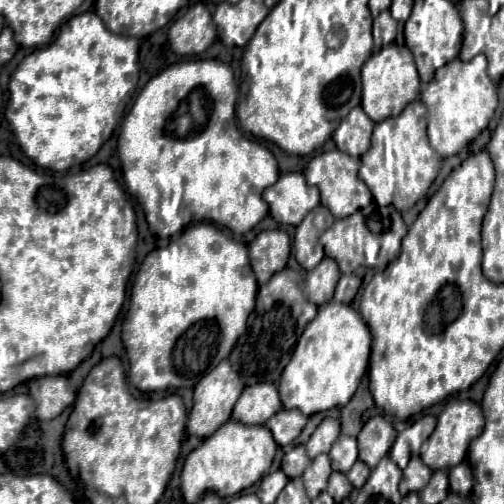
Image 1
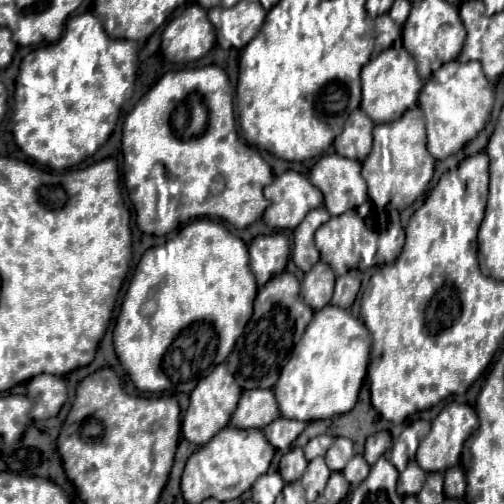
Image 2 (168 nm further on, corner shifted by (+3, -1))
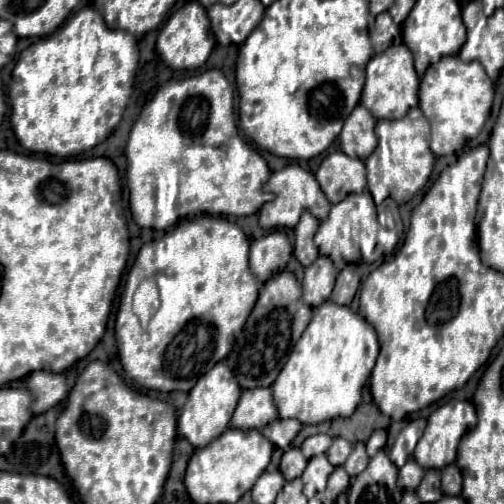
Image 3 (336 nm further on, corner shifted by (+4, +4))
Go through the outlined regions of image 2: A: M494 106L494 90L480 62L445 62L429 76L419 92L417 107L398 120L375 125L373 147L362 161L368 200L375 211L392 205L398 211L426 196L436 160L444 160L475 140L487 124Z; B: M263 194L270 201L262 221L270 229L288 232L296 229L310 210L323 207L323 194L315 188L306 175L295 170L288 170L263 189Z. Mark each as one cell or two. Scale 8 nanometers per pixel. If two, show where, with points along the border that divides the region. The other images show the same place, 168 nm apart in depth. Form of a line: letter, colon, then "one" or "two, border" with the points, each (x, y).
A: two, border (417, 107), (421, 110), (424, 117), (425, 145), (435, 160)
B: one

